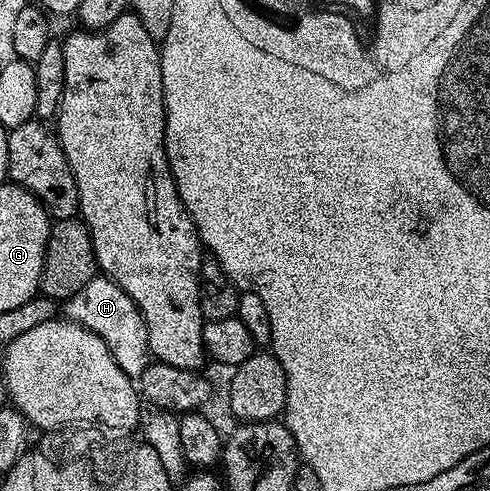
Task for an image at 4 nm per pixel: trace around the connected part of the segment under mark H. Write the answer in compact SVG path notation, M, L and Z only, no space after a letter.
M96 273L85 285L85 289L72 297L69 301L71 307L65 311L66 318L71 322L97 333L105 345L109 345L109 353L113 353L113 361L121 365L121 369L131 380L138 380L139 375L145 371L149 360L152 358L151 346L147 340L147 330L145 329L145 317L141 317L141 309L107 275Z

